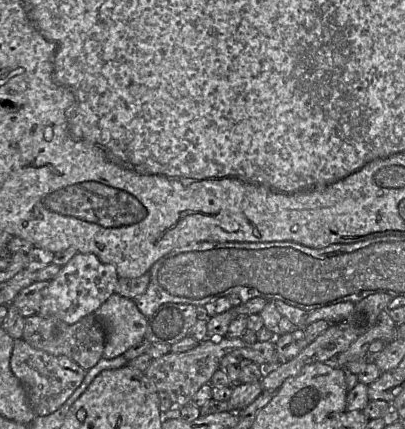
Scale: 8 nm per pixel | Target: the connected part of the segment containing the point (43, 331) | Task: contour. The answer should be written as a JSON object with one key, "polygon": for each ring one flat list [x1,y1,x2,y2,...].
{"polygon":[[37,313,25,318,22,338,36,349,54,356,67,356,87,371,103,357,106,331,95,313,83,317,74,324,67,324,53,316,43,317]]}

